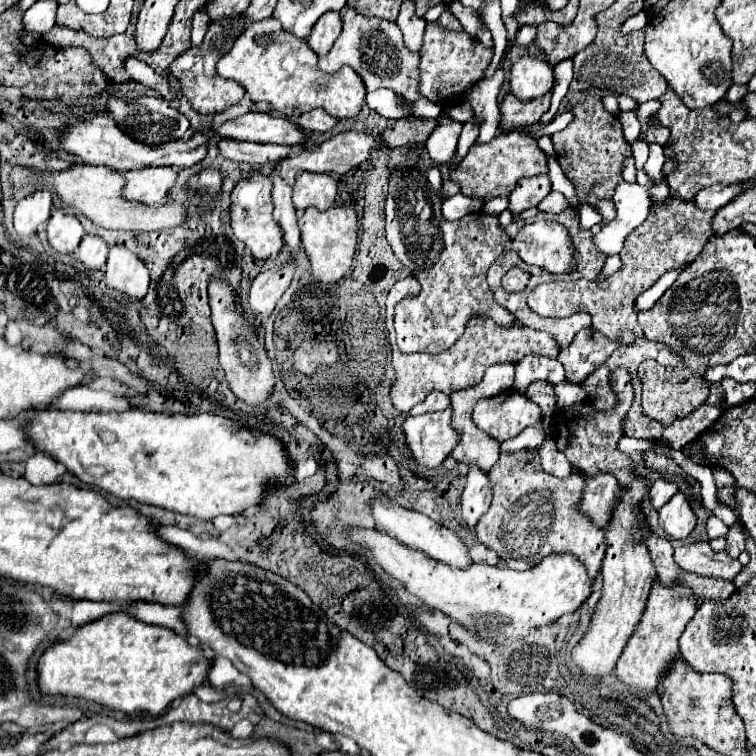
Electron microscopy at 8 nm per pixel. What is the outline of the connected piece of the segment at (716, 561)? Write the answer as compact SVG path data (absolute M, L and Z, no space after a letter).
M709 543L681 545L675 549L673 559L683 571L721 577L727 581L733 581L735 575L738 575L743 569L743 565L737 559L731 559L725 551L715 553L709 547Z

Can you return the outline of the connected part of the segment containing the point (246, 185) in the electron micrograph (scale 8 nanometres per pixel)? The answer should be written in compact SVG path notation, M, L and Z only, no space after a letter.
M251 173L243 177L231 193L231 227L239 241L243 241L253 253L255 259L267 259L277 255L283 247L281 227L273 219L273 201L271 201L271 179L261 173Z

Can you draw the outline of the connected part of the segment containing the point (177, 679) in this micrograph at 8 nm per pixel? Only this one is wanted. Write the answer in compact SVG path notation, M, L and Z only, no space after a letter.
M121 611L77 627L71 639L49 647L39 659L39 689L47 695L67 695L95 701L125 715L159 715L173 699L185 697L193 693L195 687L203 685L207 681L209 667L211 659L203 655L201 647L189 645L187 637L159 625L143 623Z

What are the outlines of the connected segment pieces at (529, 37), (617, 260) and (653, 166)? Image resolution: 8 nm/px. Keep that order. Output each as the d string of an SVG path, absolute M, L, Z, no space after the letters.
M523 25L523 27L519 29L519 33L517 33L517 45L529 45L529 43L533 43L535 35L537 35L537 27Z
M611 255L611 257L607 257L605 267L603 267L603 271L601 271L601 279L613 275L619 267L621 267L621 257L619 257L619 255Z
M653 145L649 147L651 153L649 153L649 159L645 163L645 173L649 175L651 183L661 183L661 179L665 179L661 167L665 163L665 155L663 155L663 147L661 145Z

